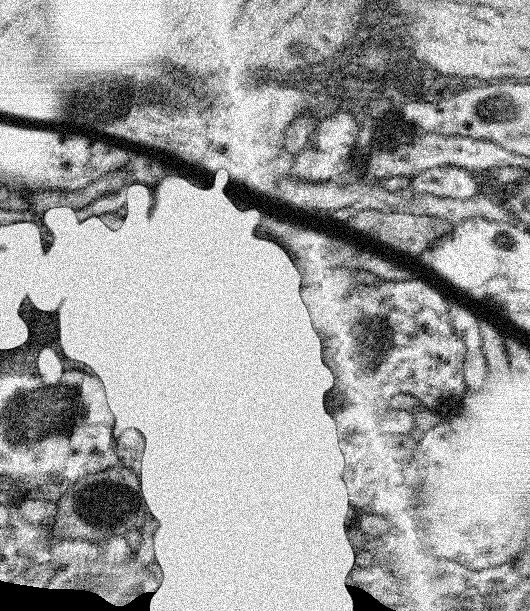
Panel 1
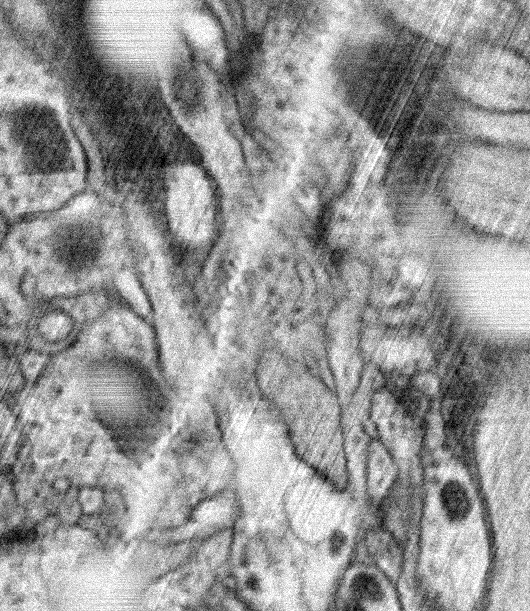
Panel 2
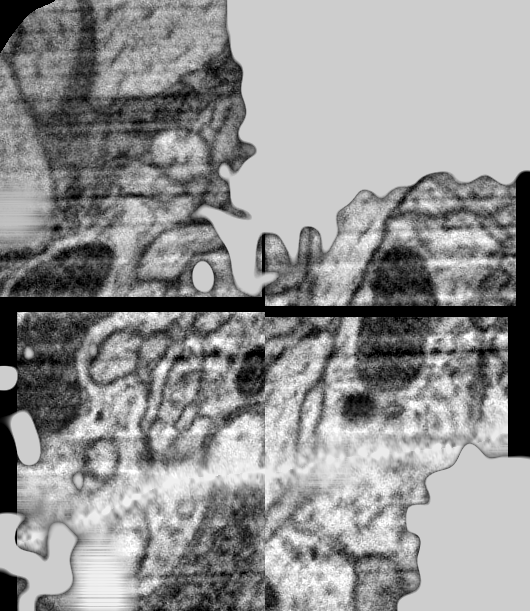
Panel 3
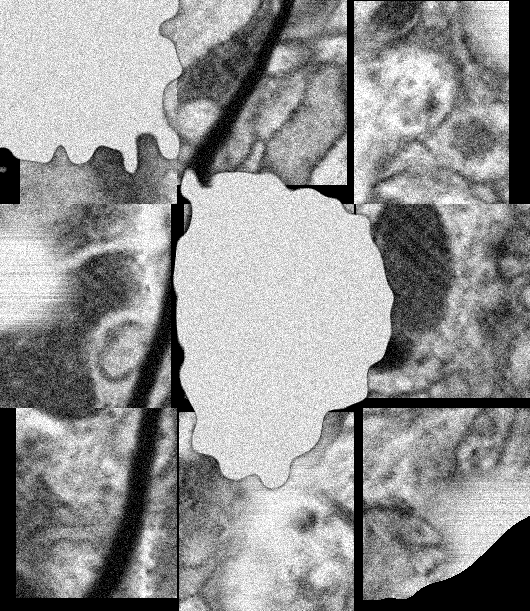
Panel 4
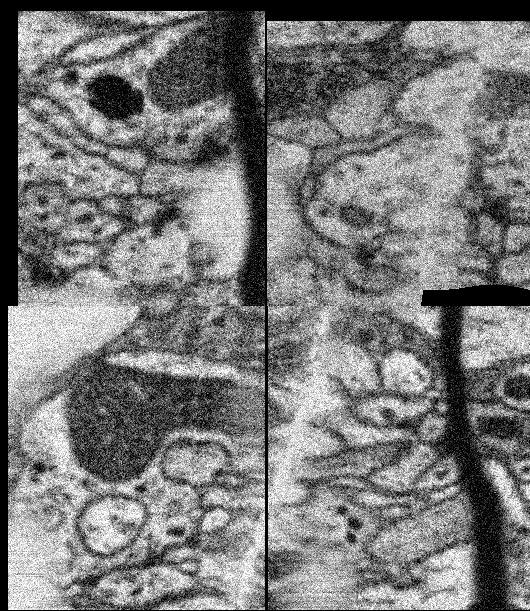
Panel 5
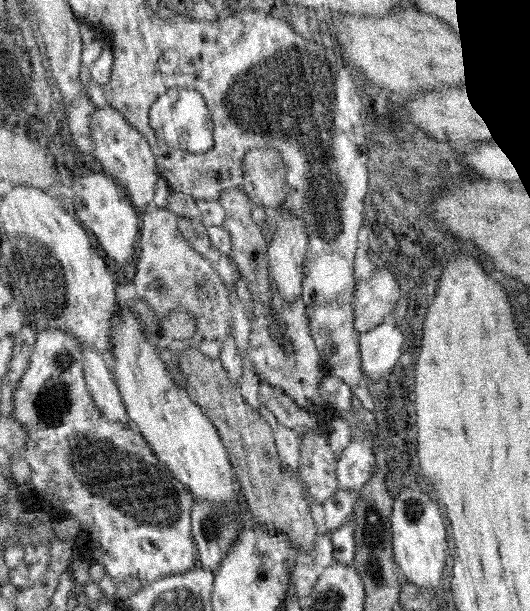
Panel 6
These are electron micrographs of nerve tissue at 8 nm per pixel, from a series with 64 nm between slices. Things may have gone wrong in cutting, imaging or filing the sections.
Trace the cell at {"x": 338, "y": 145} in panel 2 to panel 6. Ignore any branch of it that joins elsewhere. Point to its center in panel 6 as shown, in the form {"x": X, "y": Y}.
{"x": 267, "y": 182}

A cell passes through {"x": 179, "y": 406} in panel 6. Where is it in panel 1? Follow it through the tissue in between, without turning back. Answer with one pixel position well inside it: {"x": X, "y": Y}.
{"x": 488, "y": 285}

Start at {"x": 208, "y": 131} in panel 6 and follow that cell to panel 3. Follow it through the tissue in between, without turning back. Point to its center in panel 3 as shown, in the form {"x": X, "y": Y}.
{"x": 100, "y": 459}

